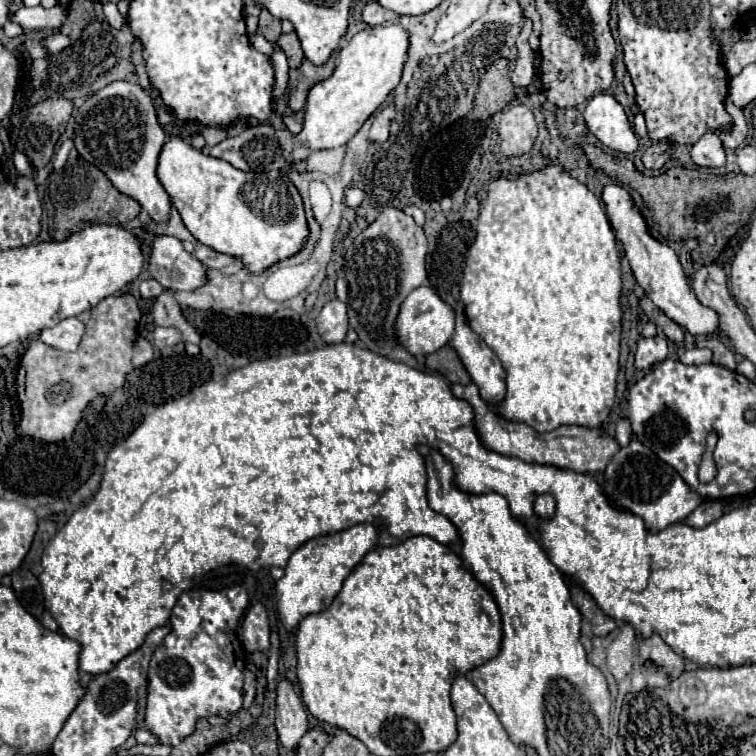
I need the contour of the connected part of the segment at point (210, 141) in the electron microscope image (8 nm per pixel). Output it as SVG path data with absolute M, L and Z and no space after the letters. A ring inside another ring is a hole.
M206 127L202 135L204 135L204 139L206 139L206 145L212 147L212 145L220 143L220 141L226 137L226 131L224 131L222 127Z

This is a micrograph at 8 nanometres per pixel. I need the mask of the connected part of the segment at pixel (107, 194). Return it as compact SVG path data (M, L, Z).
M76 149L70 151L68 163L62 171L52 171L48 177L48 191L52 195L56 213L54 213L54 239L62 241L70 237L72 233L82 231L88 223L116 223L122 225L126 221L132 221L140 213L140 203L132 197L122 195L108 177L94 167L92 163L84 161Z

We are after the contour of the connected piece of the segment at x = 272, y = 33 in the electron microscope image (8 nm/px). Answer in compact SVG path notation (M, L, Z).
M262 9L262 13L260 13L260 17L258 17L258 29L256 29L256 33L260 33L260 35L264 35L270 43L276 43L276 39L280 37L280 21L276 19L276 17L272 17L266 9Z

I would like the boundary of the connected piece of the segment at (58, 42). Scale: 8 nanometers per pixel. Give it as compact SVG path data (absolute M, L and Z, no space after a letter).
M52 33L52 35L48 35L48 37L42 39L42 47L46 51L50 51L50 53L60 53L68 45L70 45L70 39L66 35L62 35L62 33Z

